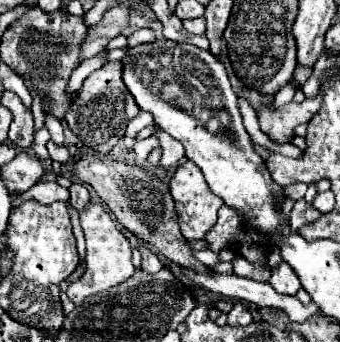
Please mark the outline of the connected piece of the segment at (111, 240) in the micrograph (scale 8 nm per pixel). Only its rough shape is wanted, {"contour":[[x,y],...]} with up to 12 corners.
{"contour":[[100,203],[78,215],[86,237],[84,277],[66,291],[86,297],[134,273],[132,245]]}

